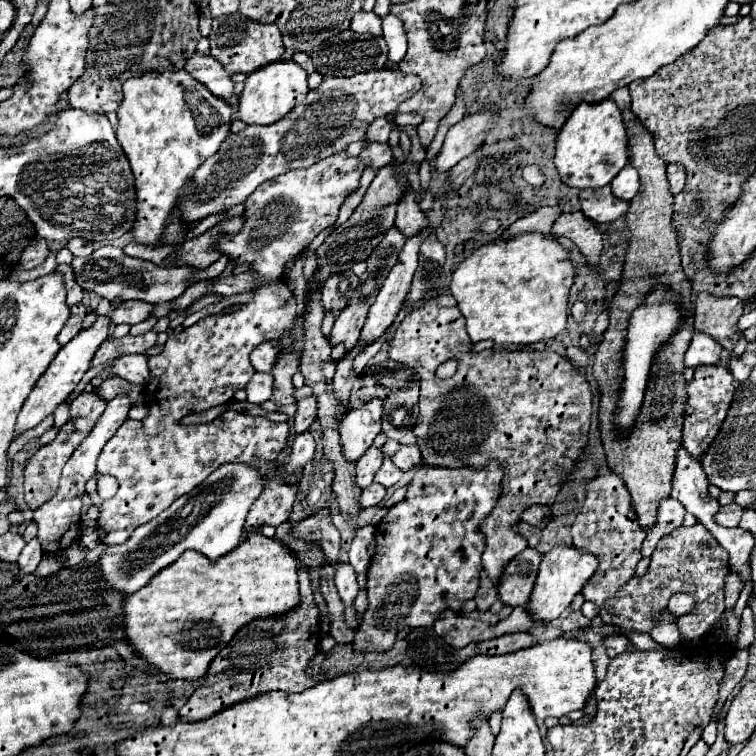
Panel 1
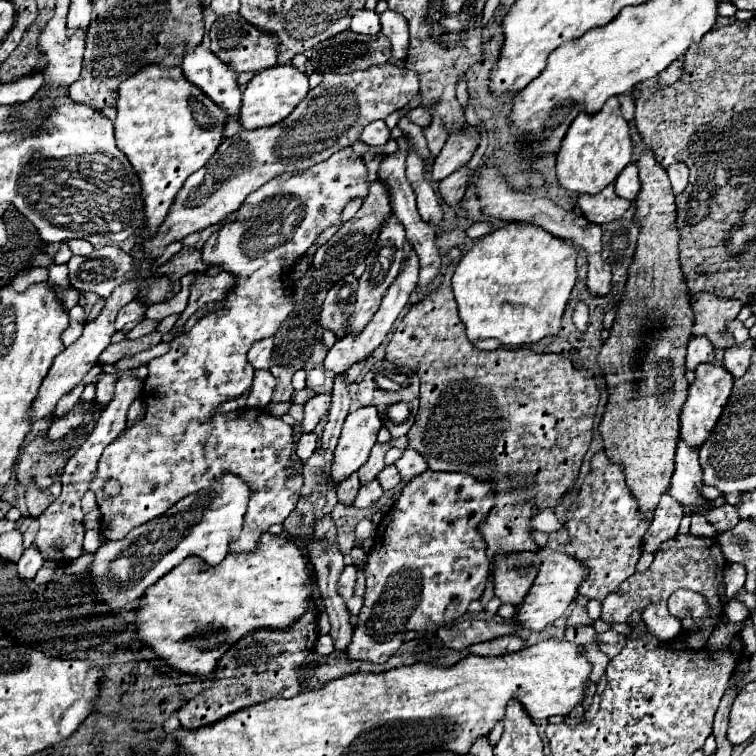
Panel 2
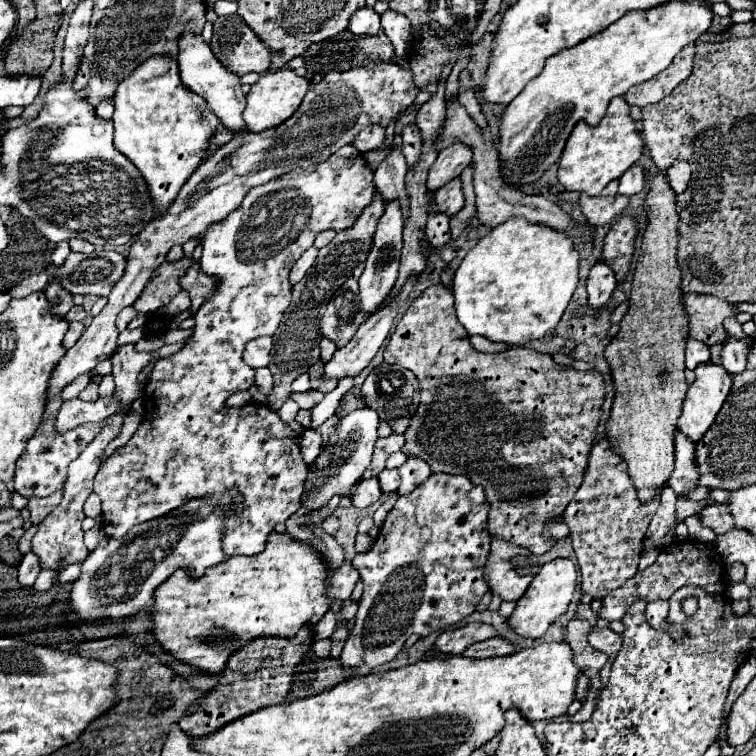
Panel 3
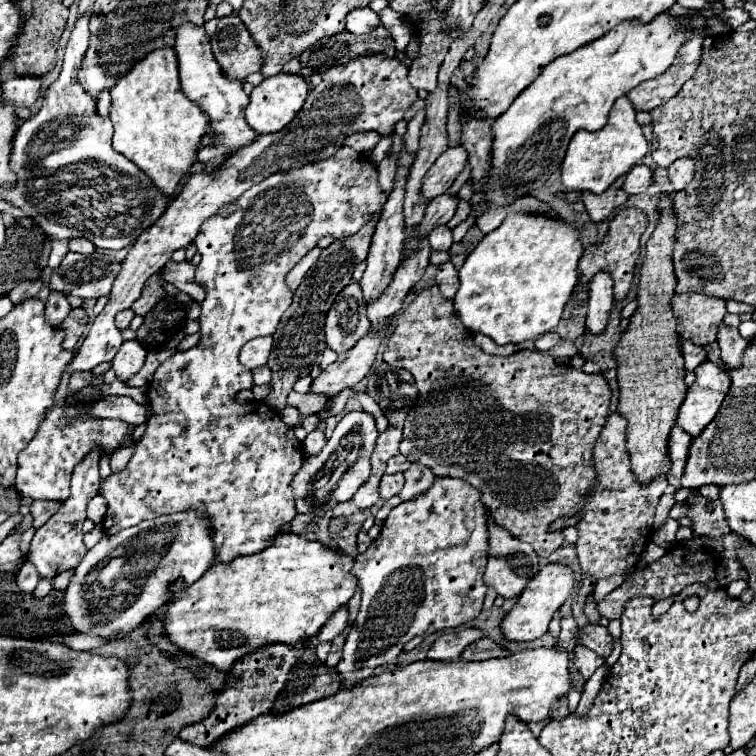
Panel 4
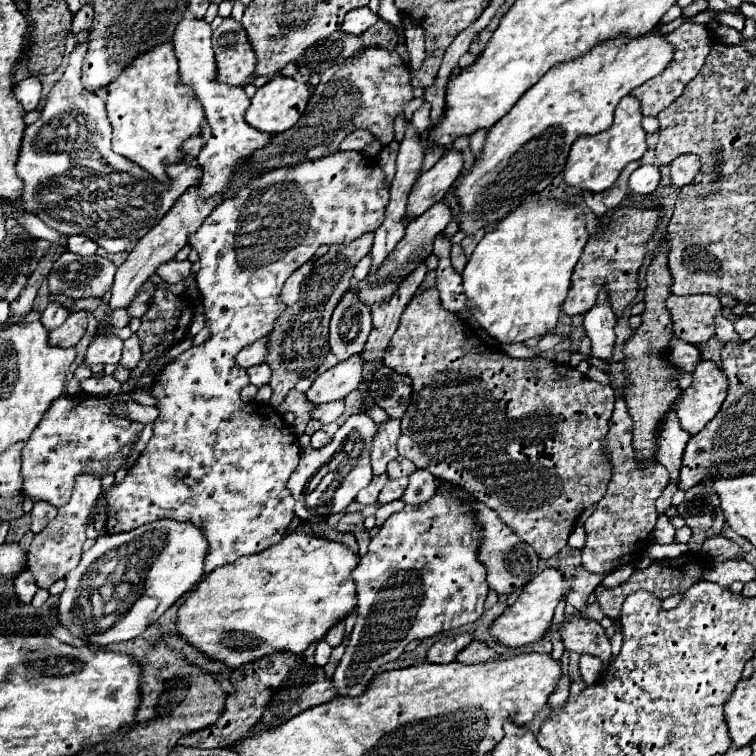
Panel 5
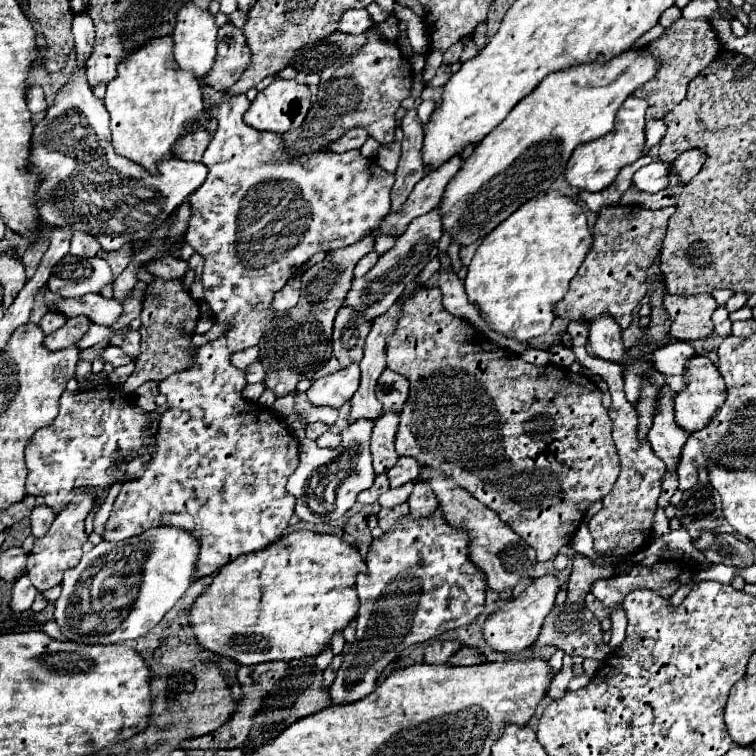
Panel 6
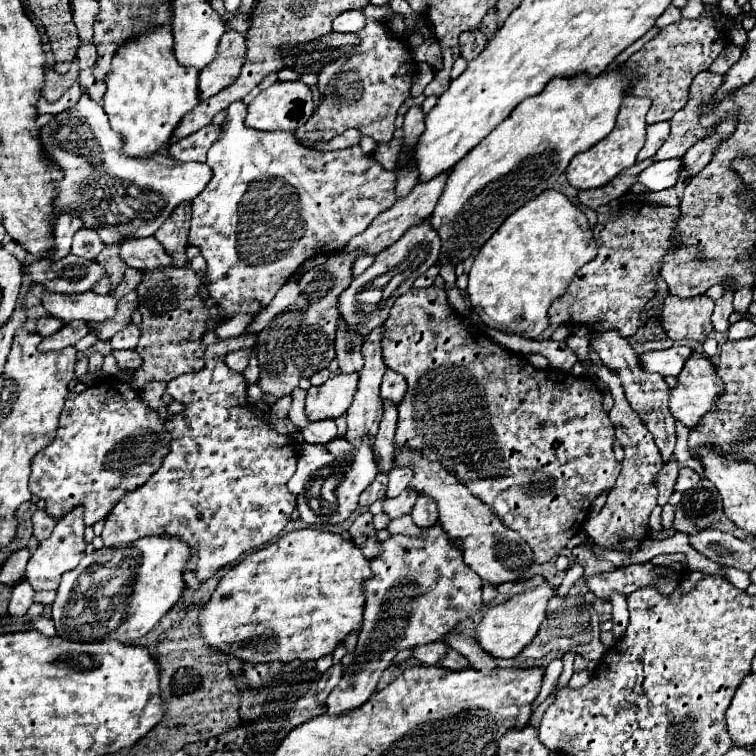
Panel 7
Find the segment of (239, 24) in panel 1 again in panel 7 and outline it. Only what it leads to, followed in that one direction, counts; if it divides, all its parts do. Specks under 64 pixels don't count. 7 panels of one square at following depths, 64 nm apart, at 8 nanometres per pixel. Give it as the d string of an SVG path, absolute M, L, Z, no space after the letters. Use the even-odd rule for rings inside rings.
M226 30L220 38L218 54L212 60L208 68L200 72L200 96L210 98L212 94L218 94L220 90L228 88L236 76L240 74L242 66L246 60L246 38L242 32L236 30Z

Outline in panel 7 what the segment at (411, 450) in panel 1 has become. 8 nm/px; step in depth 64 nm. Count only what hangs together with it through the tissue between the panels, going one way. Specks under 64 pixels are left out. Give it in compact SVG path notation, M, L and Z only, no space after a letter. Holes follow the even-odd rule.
M418 494L418 500L412 508L412 520L416 526L426 526L438 522L438 506L428 494Z

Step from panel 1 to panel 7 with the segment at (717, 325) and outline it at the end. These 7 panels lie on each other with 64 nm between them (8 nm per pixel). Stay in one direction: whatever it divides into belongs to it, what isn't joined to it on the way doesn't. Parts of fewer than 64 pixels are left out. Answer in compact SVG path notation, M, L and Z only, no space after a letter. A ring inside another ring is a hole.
M670 294L664 298L664 306L662 306L662 326L668 334L668 338L672 338L672 340L684 340L684 338L704 340L714 330L714 326L710 322L712 310L714 310L714 300L708 298L706 294L696 296L696 298L676 298Z

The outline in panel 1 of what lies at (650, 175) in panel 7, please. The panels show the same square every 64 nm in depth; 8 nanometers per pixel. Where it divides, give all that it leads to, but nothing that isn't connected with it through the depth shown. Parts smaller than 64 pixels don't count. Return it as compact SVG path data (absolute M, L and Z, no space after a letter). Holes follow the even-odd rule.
M624 166L624 170L620 172L620 176L616 176L616 180L612 180L612 194L620 200L632 200L638 192L638 172L632 166Z

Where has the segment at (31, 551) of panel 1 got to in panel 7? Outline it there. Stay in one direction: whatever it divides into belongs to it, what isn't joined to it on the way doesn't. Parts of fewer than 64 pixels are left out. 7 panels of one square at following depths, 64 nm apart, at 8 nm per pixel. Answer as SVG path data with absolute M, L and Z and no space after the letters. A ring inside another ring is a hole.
M22 580L18 582L14 588L12 588L12 598L10 598L10 606L8 606L8 612L12 616L24 616L30 608L30 604L34 602L34 588L28 584L28 580Z

